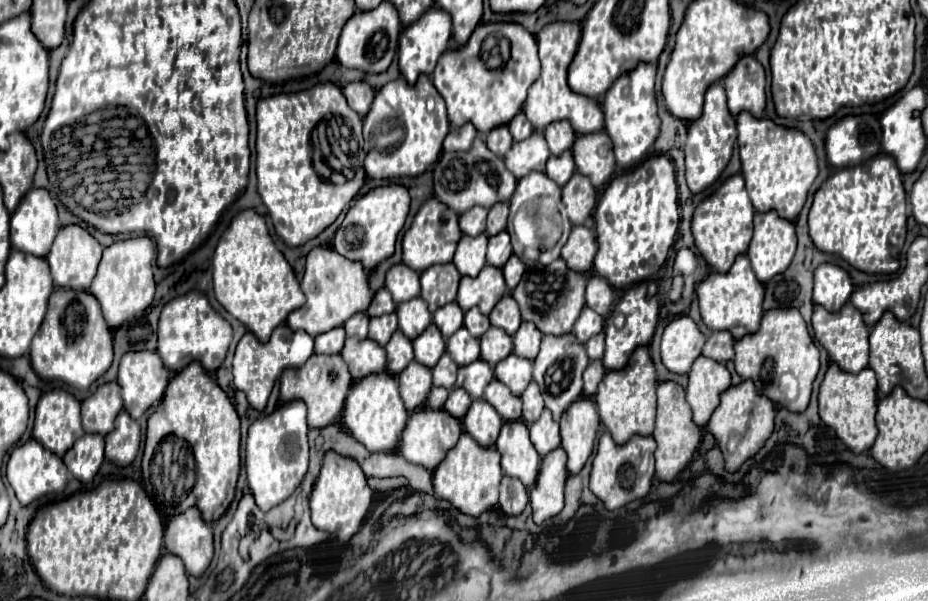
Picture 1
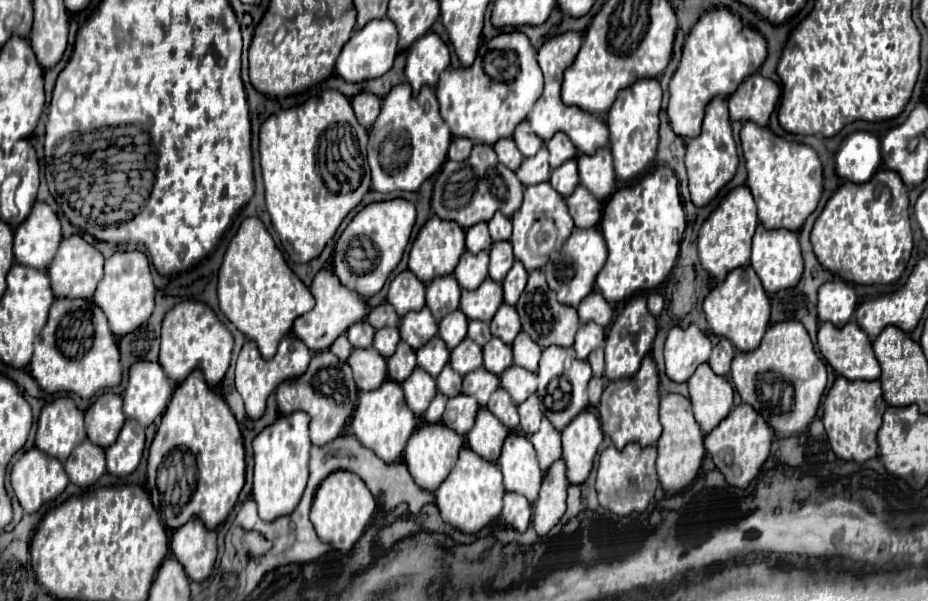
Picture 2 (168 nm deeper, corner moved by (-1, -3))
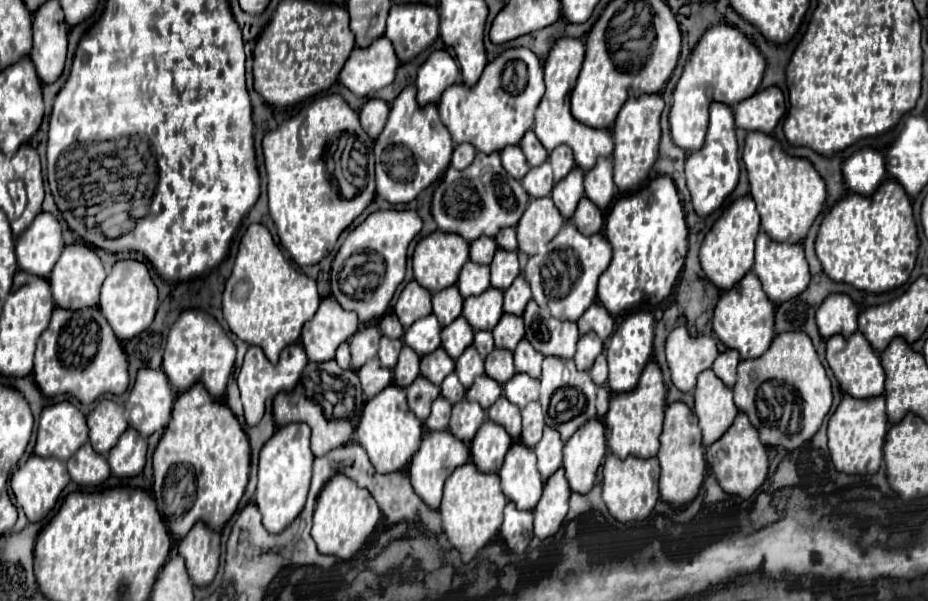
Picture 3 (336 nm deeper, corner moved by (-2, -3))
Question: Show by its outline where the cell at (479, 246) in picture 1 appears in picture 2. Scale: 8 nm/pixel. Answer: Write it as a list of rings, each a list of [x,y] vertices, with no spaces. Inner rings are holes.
[[[468,249],[460,257],[454,271],[460,287],[476,289],[488,277],[488,251],[470,253]]]

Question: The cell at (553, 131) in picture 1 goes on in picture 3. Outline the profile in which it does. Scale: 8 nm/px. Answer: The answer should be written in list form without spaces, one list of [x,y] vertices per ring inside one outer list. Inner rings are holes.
[[[561,145],[557,147],[557,151],[553,151],[549,155],[549,163],[553,167],[553,177],[555,181],[561,181],[573,167],[575,167],[575,161],[573,161],[573,151],[569,151],[569,147]]]

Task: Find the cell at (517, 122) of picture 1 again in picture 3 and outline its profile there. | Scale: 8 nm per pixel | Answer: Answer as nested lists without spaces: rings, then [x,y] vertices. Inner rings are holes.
[[[527,131],[527,133],[525,133],[525,139],[521,139],[519,147],[523,149],[523,153],[525,153],[525,157],[527,157],[527,161],[529,161],[531,167],[539,167],[539,165],[545,163],[547,157],[549,157],[549,153],[547,153],[545,147],[539,143],[539,139],[535,137],[533,131]]]

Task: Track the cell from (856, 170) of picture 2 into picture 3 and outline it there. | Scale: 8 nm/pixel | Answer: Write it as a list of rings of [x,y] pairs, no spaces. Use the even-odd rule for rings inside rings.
[[[861,149],[843,163],[843,175],[849,191],[869,197],[885,181],[885,161],[873,149]]]

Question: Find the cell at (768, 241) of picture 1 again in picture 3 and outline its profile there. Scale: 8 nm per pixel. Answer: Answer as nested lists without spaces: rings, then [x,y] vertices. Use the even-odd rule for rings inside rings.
[[[763,231],[757,237],[757,245],[755,245],[755,265],[753,265],[753,273],[759,277],[763,291],[767,293],[767,297],[773,303],[785,303],[797,295],[801,295],[807,285],[809,285],[809,267],[807,267],[807,259],[803,253],[803,245],[791,245],[791,243],[777,243],[773,239],[769,239]]]

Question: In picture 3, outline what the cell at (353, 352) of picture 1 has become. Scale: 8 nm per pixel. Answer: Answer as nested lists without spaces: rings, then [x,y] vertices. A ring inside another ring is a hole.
[[[371,359],[369,363],[365,363],[359,371],[357,371],[359,379],[361,379],[361,389],[365,391],[365,395],[371,399],[373,395],[377,395],[379,391],[383,391],[391,379],[393,379],[393,373],[385,367],[381,367],[379,359]]]

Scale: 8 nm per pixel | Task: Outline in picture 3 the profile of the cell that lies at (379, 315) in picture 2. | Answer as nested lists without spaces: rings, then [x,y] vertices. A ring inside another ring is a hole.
[[[385,315],[381,321],[379,321],[379,329],[383,331],[383,335],[385,337],[389,337],[389,339],[401,339],[403,337],[403,327],[401,327],[401,323],[399,323],[399,319],[397,319],[397,315]]]

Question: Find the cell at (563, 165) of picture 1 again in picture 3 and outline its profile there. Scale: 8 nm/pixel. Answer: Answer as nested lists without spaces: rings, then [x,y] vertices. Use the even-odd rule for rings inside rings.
[[[575,167],[561,183],[557,183],[553,187],[551,199],[553,199],[555,207],[559,209],[559,213],[565,219],[571,219],[581,197],[583,197],[583,171],[579,167]]]

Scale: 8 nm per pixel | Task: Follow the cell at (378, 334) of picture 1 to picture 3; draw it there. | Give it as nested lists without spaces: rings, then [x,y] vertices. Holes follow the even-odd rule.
[[[383,337],[381,339],[381,347],[379,347],[379,361],[381,361],[381,365],[387,367],[387,369],[393,369],[397,365],[397,357],[399,357],[401,347],[403,347],[401,339]]]

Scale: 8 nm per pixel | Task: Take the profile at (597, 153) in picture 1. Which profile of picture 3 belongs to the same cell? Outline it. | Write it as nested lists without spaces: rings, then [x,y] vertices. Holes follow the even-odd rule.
[[[597,159],[595,167],[585,173],[585,197],[591,199],[599,209],[607,209],[613,203],[615,183],[611,159]]]

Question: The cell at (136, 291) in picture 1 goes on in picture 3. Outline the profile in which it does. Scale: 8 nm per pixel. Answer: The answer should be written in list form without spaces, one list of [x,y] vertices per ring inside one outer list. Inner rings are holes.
[[[133,259],[115,263],[113,271],[107,275],[107,279],[101,287],[101,301],[99,301],[99,309],[105,315],[111,329],[115,331],[115,335],[121,341],[129,341],[129,339],[137,337],[139,333],[143,333],[153,323],[157,305],[159,305],[157,287],[151,281],[149,269],[143,263],[133,261]]]

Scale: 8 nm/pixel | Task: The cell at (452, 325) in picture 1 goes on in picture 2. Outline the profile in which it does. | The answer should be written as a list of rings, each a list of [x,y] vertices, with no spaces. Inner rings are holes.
[[[456,309],[452,313],[448,313],[442,321],[440,321],[440,329],[438,335],[444,339],[444,343],[452,349],[456,347],[456,343],[460,343],[460,339],[466,337],[466,329],[468,329],[468,317]]]

